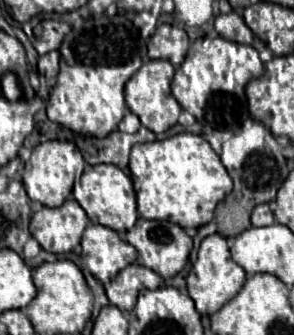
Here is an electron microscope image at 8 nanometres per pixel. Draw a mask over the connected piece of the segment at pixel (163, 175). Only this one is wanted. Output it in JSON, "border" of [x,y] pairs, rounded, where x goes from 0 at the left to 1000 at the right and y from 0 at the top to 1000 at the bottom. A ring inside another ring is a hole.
{"border":[[[612,394],[565,418],[463,430],[435,501],[463,567],[469,633],[497,657],[571,657],[619,681],[680,681],[721,657],[735,609],[789,573],[789,531],[680,400]]]}

